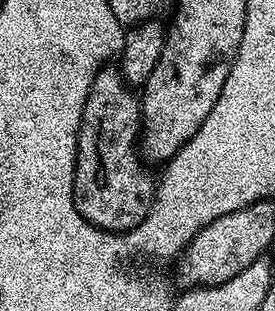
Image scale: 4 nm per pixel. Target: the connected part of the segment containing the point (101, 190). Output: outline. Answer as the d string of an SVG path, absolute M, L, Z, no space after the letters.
M101 68L86 96L76 137L74 204L91 226L99 226L105 232L133 230L142 224L154 201L154 178L148 175L149 167L138 153L142 129L140 98L132 94L135 94L133 87L124 81L119 69Z

